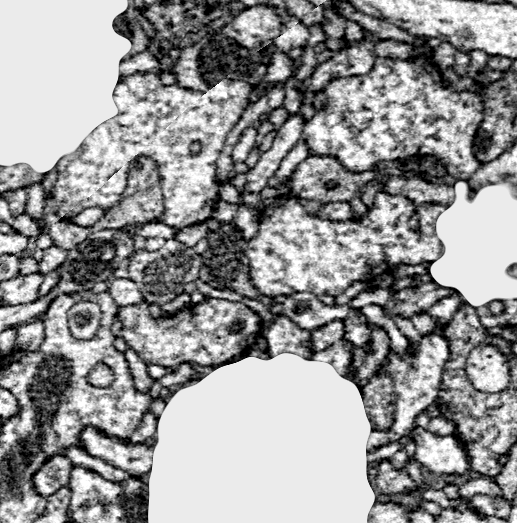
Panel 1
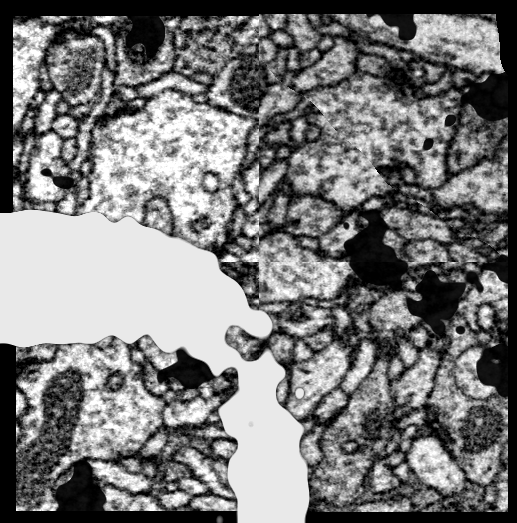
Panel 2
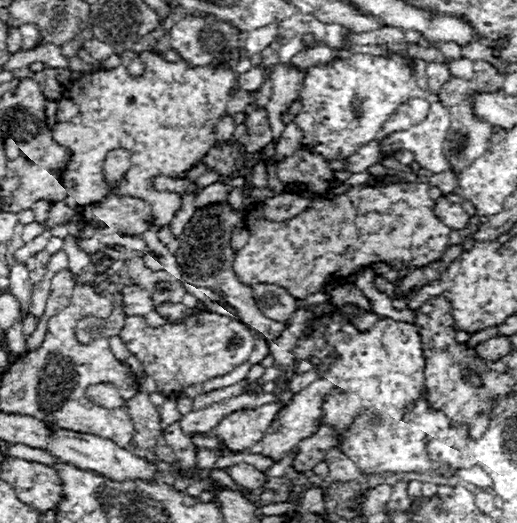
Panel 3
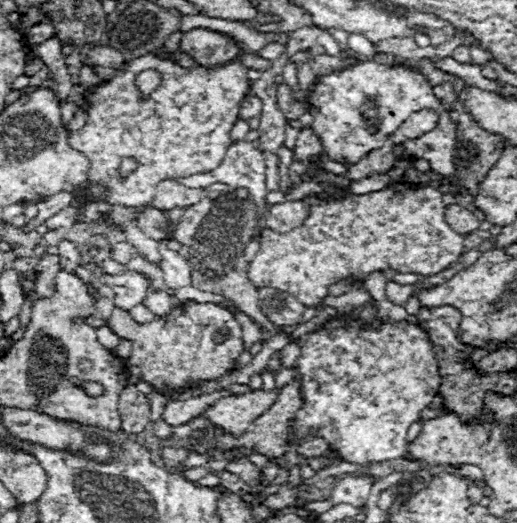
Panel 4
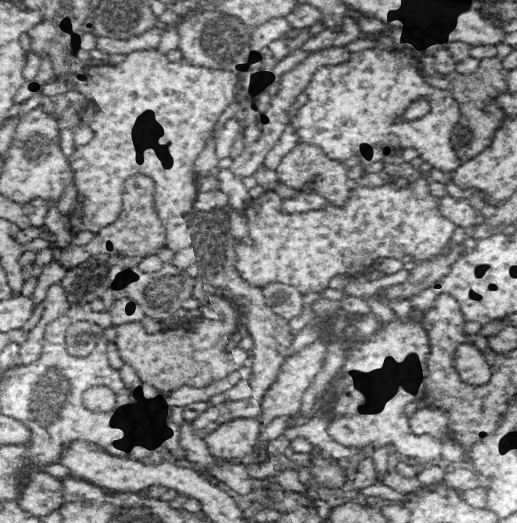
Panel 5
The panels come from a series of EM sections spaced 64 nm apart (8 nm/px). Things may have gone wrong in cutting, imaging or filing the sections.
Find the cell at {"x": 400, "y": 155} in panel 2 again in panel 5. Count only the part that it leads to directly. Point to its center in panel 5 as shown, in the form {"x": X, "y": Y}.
{"x": 351, "y": 106}

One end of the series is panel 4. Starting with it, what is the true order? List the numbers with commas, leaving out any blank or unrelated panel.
4, 3, 5, 1, 2

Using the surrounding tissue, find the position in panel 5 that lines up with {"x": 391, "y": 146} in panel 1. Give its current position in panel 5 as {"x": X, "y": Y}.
{"x": 374, "y": 140}

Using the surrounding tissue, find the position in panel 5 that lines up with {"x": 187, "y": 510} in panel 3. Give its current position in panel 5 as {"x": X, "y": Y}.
{"x": 182, "y": 515}

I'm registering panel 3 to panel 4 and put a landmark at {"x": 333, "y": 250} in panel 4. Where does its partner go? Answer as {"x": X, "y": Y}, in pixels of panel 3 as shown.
{"x": 321, "y": 241}

